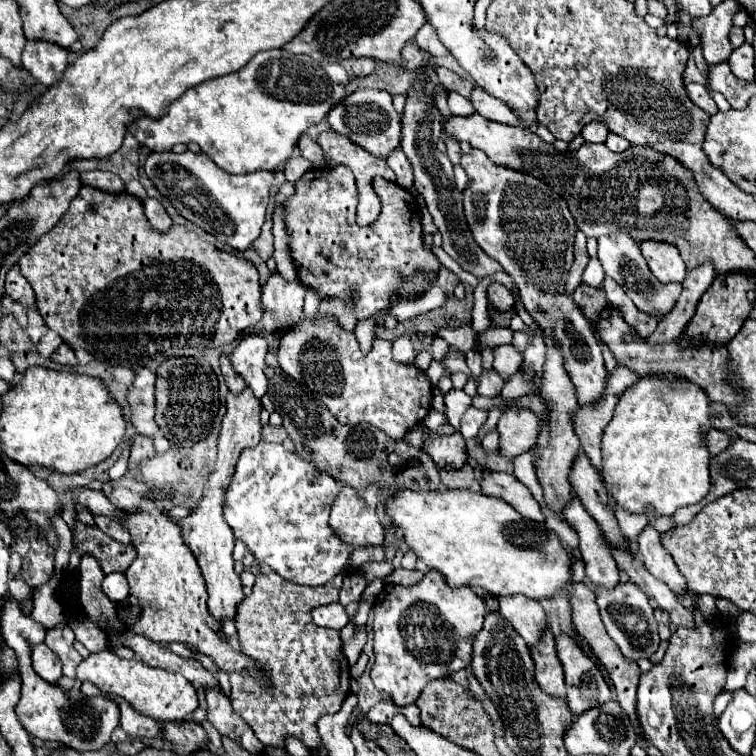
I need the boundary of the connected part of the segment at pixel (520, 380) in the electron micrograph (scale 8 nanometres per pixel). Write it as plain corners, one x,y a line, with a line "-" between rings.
518,371
507,383
504,383
504,387
500,393
501,397
505,401
528,395
531,390
529,382
523,377
523,374

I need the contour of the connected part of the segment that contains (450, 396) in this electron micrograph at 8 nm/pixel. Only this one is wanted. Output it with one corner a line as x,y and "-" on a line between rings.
451,389
445,395
445,405
447,405
447,419
457,429
459,427
459,417
471,407
471,397
465,391

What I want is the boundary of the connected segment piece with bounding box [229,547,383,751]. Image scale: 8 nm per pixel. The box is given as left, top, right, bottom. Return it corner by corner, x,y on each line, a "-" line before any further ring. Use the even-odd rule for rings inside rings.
353,549
349,565
329,583
319,587
297,585
281,579
275,571
263,571
257,575
253,595
245,597
237,609
235,625
241,651
257,663
259,675
251,677
245,673
231,673
229,699
235,713
247,721
265,747
285,747
285,739
295,737
301,739
307,749
315,751
321,745
317,731
319,717
341,709
351,683
349,661
341,651
339,631
317,627
311,619
311,611
319,605
335,603
347,569
359,569
359,565
367,561
383,561
383,549
-
261,681
269,681
269,685
263,685

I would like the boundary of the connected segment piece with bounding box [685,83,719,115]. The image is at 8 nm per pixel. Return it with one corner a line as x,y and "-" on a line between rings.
687,83
685,87
687,87
687,93
693,99
693,103
697,103
697,107
701,107
705,113
715,115
719,111
717,105
715,105
715,101
711,99
709,91
705,89
705,85
701,85
701,83

